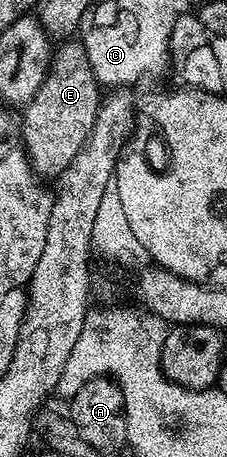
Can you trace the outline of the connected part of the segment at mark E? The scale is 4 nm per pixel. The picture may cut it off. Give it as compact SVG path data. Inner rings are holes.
M73 38L58 43L49 58L49 69L43 78L43 86L24 105L21 121L23 151L38 177L57 178L71 166L75 154L83 150L95 126L102 99L102 89L92 72L84 46Z

